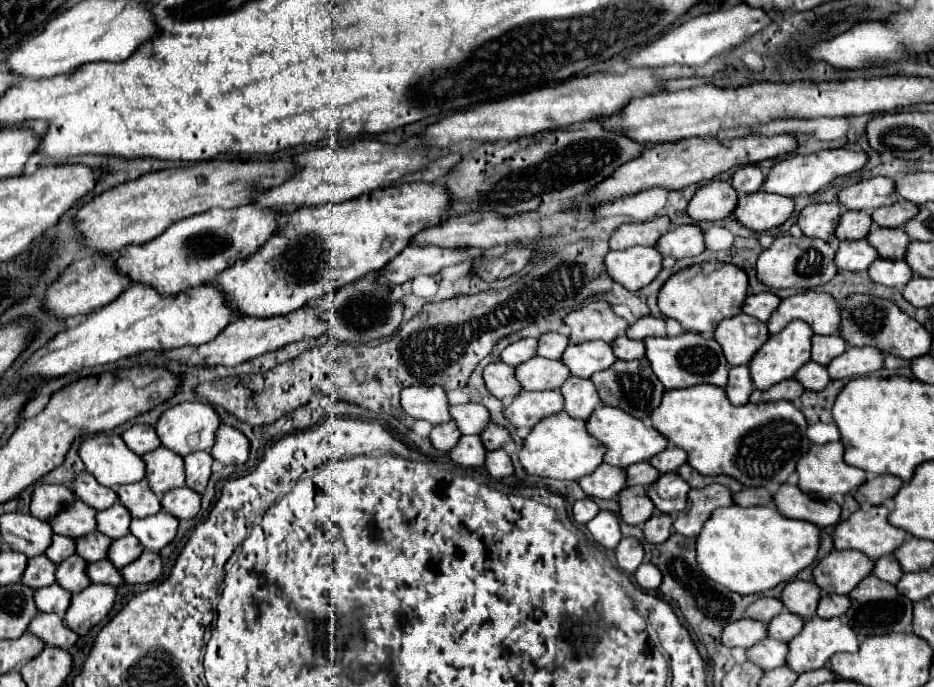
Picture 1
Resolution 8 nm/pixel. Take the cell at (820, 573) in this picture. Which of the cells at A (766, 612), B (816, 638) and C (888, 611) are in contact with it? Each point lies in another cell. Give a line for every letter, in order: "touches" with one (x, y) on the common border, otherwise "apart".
A: apart
B: apart
C: touches (859, 582)

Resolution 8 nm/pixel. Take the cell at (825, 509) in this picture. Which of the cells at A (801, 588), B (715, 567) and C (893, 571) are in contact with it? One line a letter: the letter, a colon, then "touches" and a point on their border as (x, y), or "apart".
A: apart
B: touches (795, 518)
C: apart

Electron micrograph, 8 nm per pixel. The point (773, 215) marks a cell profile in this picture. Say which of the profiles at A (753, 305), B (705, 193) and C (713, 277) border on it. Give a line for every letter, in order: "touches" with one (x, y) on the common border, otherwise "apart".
A: apart
B: touches (736, 204)
C: apart

